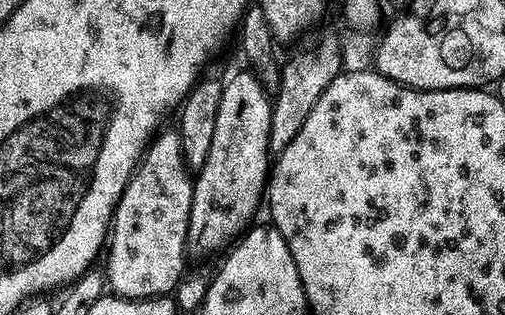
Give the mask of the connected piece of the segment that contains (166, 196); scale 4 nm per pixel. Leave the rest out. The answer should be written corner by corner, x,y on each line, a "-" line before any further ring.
163,129
151,141
147,151
142,156
130,178
130,183
124,188
122,199
114,209
112,229
108,235
108,254
104,274
111,291
119,298
160,298
170,296
177,291
178,283
184,277
182,265
188,262
186,252
186,237
192,212
192,196
194,184
192,171
187,166
182,155
182,138
177,129

